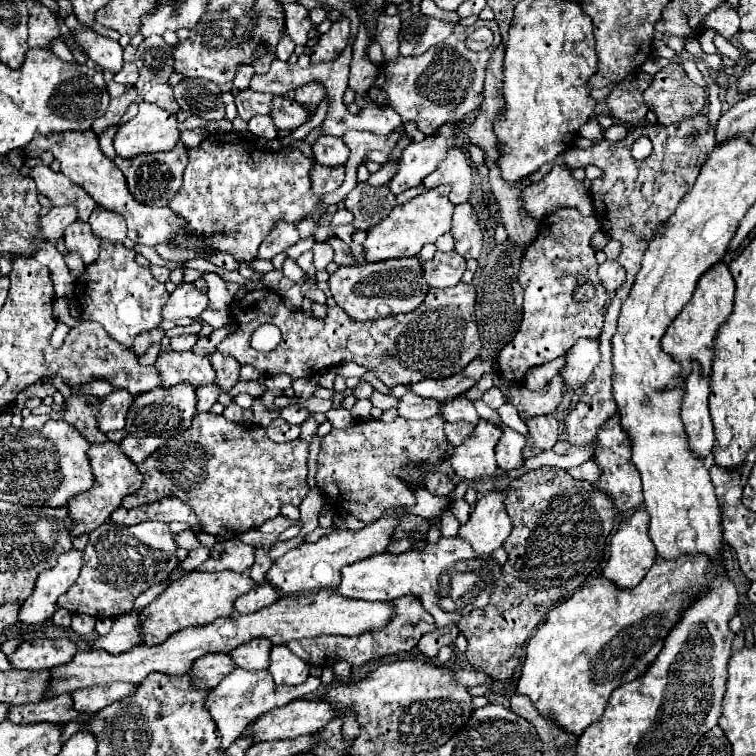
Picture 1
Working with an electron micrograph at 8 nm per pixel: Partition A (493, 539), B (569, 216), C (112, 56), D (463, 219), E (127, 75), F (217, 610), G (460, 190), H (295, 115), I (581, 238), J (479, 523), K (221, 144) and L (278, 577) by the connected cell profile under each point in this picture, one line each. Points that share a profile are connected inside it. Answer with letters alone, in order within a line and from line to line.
A J
B I
C
D
E
F
G
H
K
L

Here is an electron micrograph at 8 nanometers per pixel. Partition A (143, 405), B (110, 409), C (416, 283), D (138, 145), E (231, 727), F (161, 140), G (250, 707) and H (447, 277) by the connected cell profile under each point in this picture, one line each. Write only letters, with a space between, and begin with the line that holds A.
A
B
C
D F
E G
H

